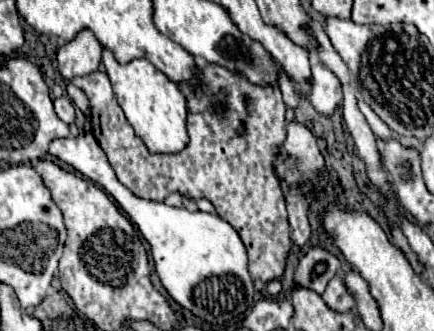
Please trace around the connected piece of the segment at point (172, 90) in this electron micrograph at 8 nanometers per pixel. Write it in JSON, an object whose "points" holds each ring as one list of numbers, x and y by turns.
{"points":[[104,48,102,52,102,64,106,68,106,74,114,86,116,100,120,108,124,110,126,120,134,128,136,136,142,138,148,152,162,152,162,154,174,154,182,152,188,144,188,132,186,132,186,98,178,84,168,80,162,72,154,68,148,60,132,60,128,64,118,64,114,54]]}

